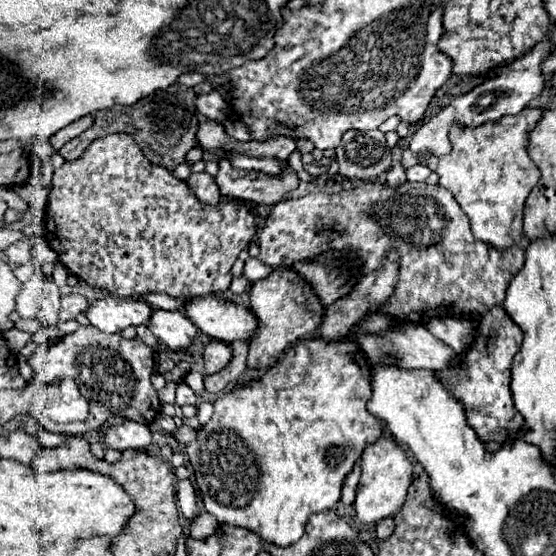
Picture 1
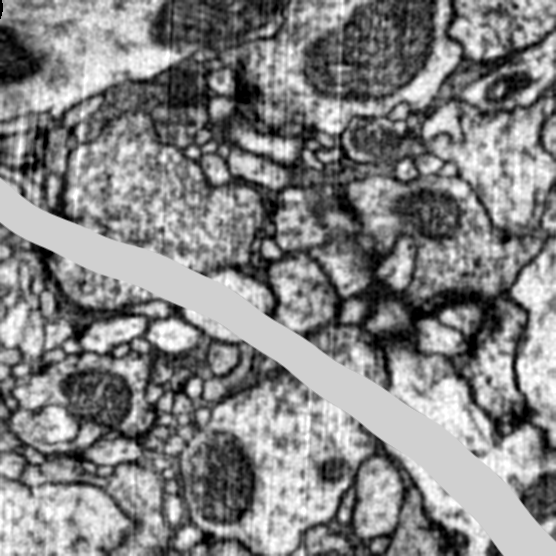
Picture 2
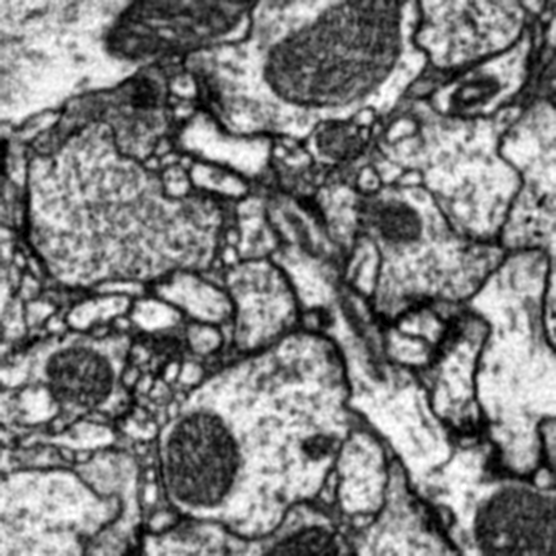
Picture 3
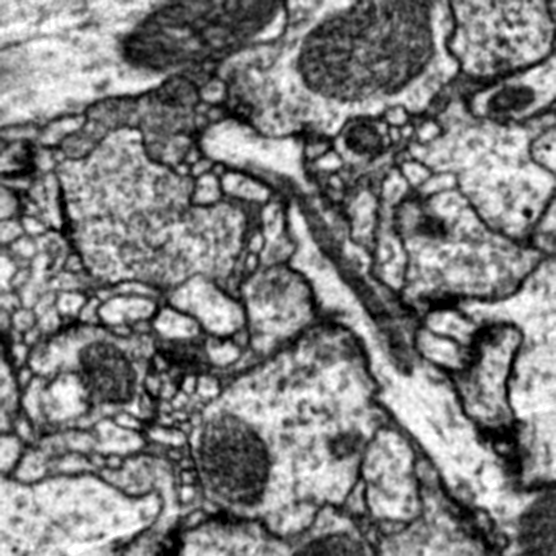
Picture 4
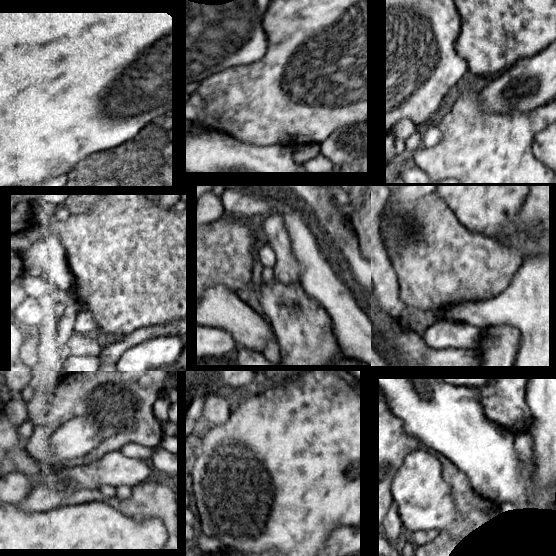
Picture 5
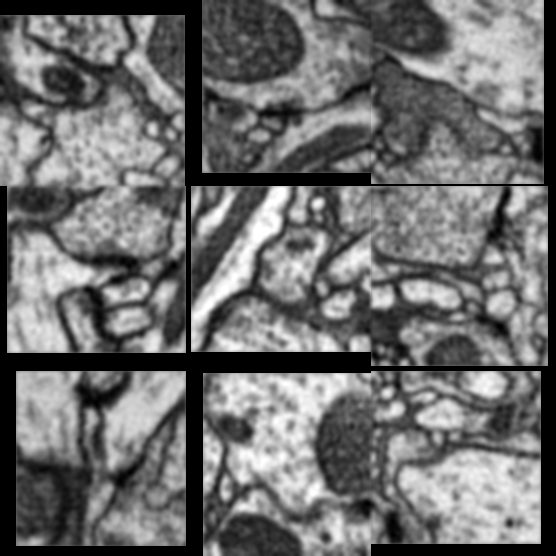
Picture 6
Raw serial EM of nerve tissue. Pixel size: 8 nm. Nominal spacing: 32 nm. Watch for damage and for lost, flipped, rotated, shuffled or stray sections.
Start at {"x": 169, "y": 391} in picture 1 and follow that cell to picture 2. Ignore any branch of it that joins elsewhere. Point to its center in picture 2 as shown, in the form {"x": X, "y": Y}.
{"x": 165, "y": 405}

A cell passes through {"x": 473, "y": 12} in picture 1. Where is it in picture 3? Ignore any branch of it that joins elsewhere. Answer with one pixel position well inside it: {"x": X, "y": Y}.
{"x": 467, "y": 16}

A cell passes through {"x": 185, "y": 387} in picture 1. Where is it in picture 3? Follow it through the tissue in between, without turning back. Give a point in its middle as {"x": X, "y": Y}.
{"x": 161, "y": 390}

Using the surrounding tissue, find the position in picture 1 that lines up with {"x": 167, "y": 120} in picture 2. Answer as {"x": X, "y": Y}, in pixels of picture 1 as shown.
{"x": 154, "y": 144}

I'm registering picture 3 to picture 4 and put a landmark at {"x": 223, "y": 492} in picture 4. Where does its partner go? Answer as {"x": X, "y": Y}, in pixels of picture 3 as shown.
{"x": 186, "y": 494}

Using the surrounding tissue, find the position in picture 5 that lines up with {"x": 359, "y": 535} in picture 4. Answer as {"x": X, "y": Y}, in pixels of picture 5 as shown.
{"x": 396, "y": 553}

